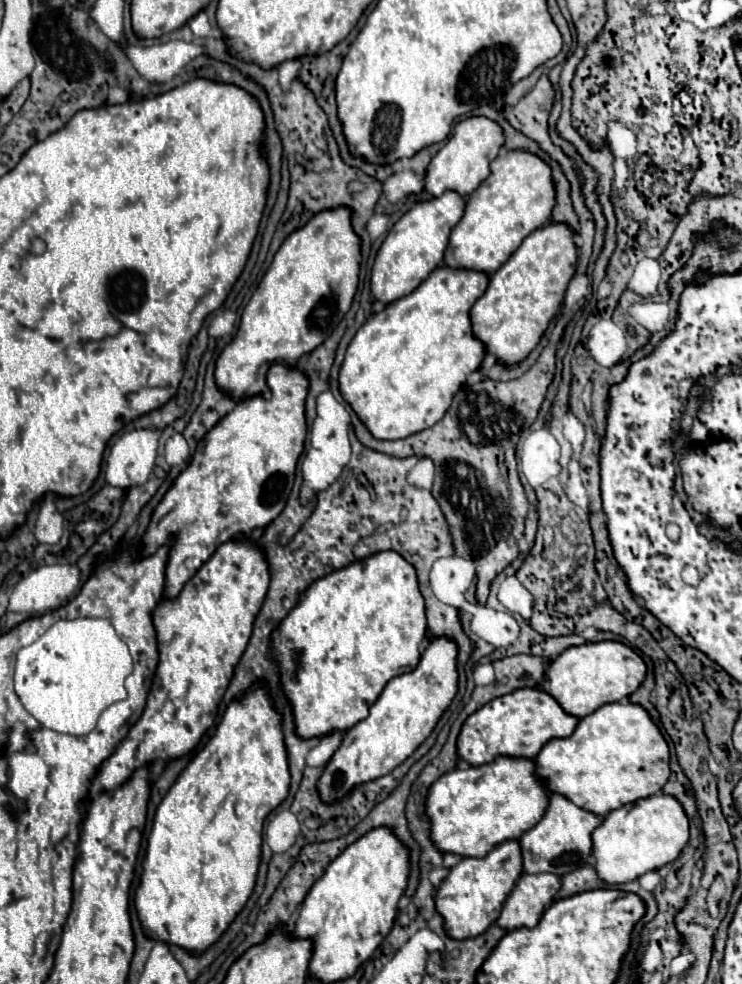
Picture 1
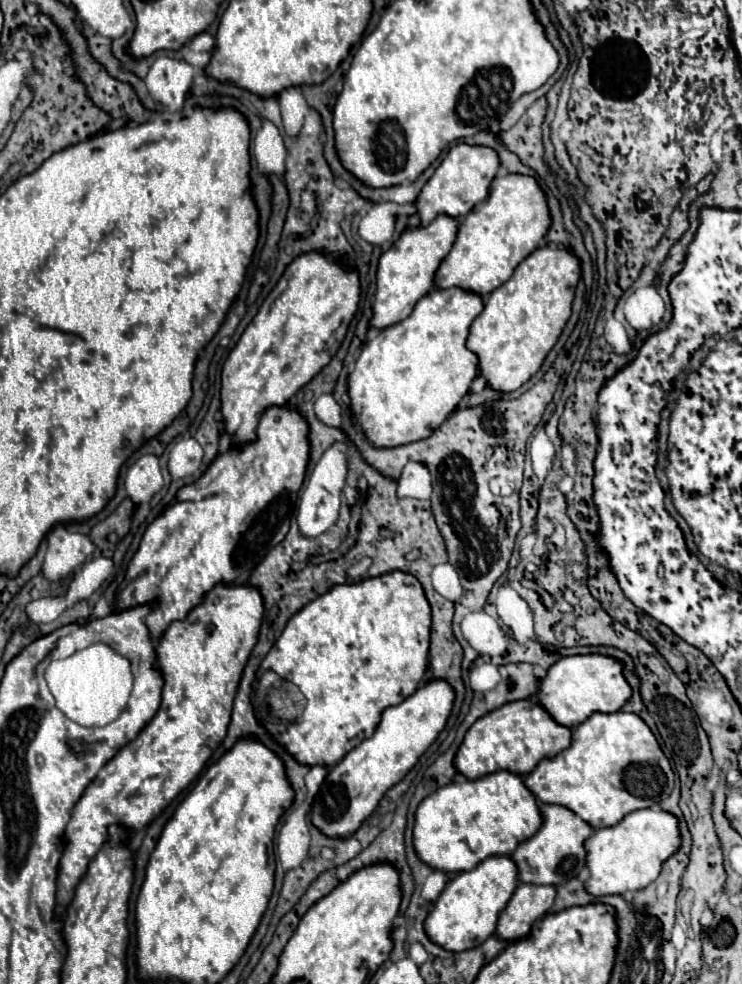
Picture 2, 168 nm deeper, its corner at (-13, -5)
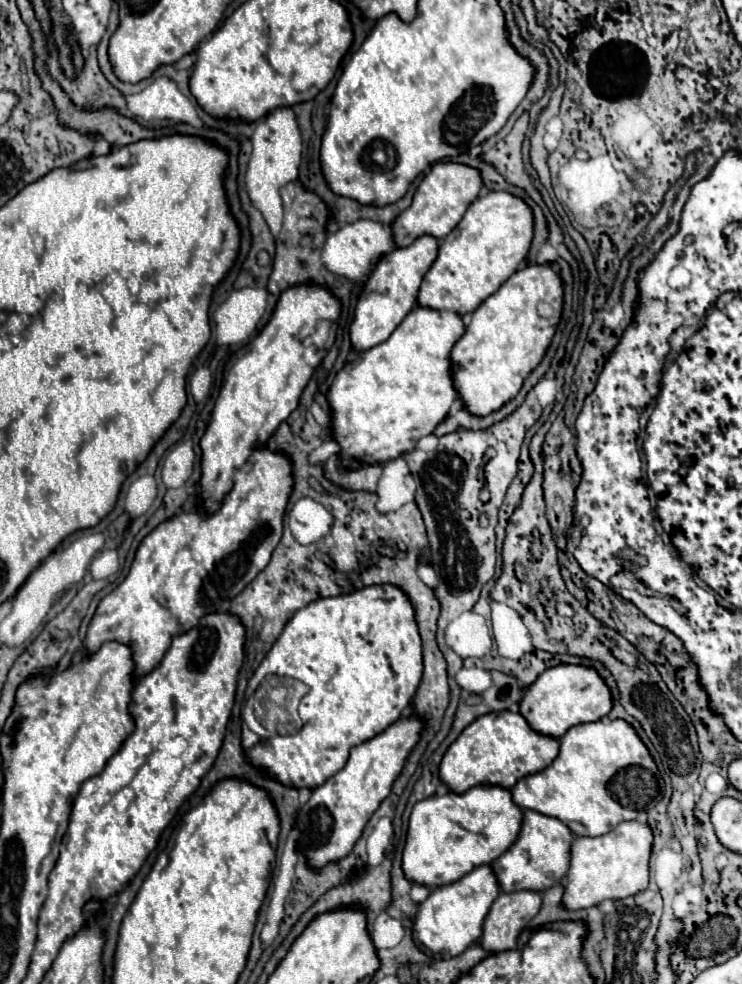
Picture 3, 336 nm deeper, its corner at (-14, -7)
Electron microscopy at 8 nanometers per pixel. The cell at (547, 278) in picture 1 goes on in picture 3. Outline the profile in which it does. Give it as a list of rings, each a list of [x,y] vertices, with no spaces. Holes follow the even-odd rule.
[[[526,265],[524,269],[518,269],[508,281],[504,281],[504,285],[500,285],[496,293],[482,301],[482,305],[472,313],[464,337],[456,341],[450,353],[452,379],[460,395],[460,401],[464,401],[468,413],[476,413],[476,417],[486,417],[488,413],[494,413],[496,409],[500,409],[512,397],[518,395],[524,379],[542,361],[554,337],[560,315],[562,315],[562,281],[552,265]],[[540,303],[548,303],[548,307],[552,309],[548,317],[540,315],[538,311]]]

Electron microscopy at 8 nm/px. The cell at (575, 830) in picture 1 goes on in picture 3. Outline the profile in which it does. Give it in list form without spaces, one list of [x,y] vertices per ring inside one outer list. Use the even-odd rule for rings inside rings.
[[[524,809],[522,811],[522,827],[516,841],[504,851],[494,863],[492,871],[498,879],[498,885],[504,893],[514,891],[544,891],[552,885],[564,881],[570,863],[570,845],[572,845],[572,831],[558,819],[546,817],[538,811]]]

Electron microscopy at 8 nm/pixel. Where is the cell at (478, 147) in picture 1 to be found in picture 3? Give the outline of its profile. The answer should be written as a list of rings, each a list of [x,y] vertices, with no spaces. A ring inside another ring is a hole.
[[[436,163],[418,185],[410,207],[392,221],[396,247],[408,247],[422,235],[432,235],[436,239],[446,237],[460,223],[462,215],[466,213],[468,205],[478,197],[480,189],[482,179],[476,169],[460,163]]]

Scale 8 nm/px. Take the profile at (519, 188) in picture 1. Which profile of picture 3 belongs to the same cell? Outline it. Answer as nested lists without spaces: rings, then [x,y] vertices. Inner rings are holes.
[[[504,191],[482,193],[456,229],[438,241],[438,257],[424,275],[416,303],[428,309],[448,309],[460,317],[470,315],[526,261],[532,227],[532,209],[522,199]]]

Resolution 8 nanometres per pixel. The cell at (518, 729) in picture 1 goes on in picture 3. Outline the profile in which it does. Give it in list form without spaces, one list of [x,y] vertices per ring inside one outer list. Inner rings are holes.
[[[488,713],[472,721],[448,747],[440,761],[440,779],[452,793],[464,793],[476,785],[498,785],[512,789],[520,777],[546,769],[558,753],[558,741],[530,729],[520,713]]]

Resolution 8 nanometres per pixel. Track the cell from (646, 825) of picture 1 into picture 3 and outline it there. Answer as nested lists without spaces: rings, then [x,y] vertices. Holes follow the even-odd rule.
[[[624,821],[600,837],[576,837],[570,845],[570,869],[564,883],[564,909],[588,909],[604,899],[632,897],[648,887],[648,859],[652,851],[652,831],[648,823]]]

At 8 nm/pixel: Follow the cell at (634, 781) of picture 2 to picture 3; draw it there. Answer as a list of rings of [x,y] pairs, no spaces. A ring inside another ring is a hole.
[[[600,719],[594,723],[584,723],[568,729],[568,733],[560,737],[558,757],[544,771],[520,779],[510,789],[510,793],[512,801],[520,809],[532,809],[542,815],[556,817],[564,825],[568,825],[568,829],[574,835],[598,837],[612,831],[622,821],[644,821],[648,805],[660,799],[660,779],[646,745],[638,739],[632,725],[628,725],[622,719]]]

